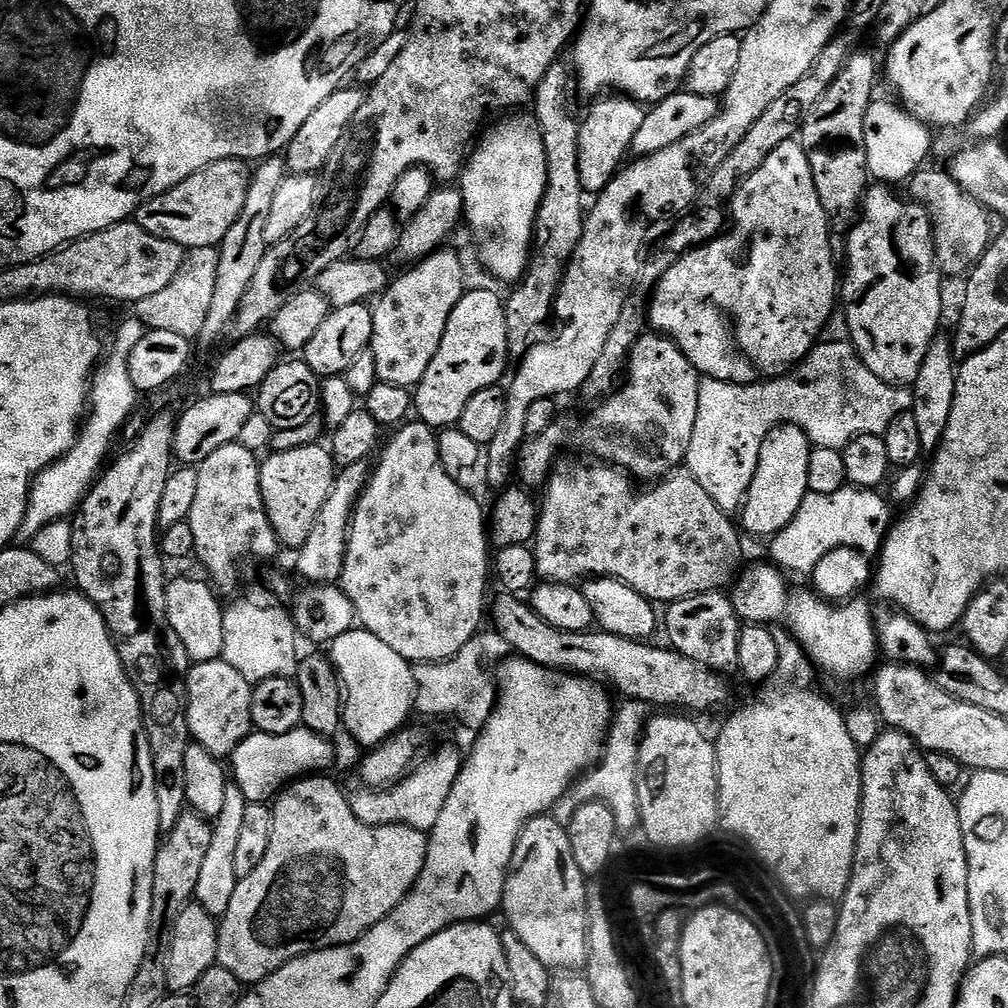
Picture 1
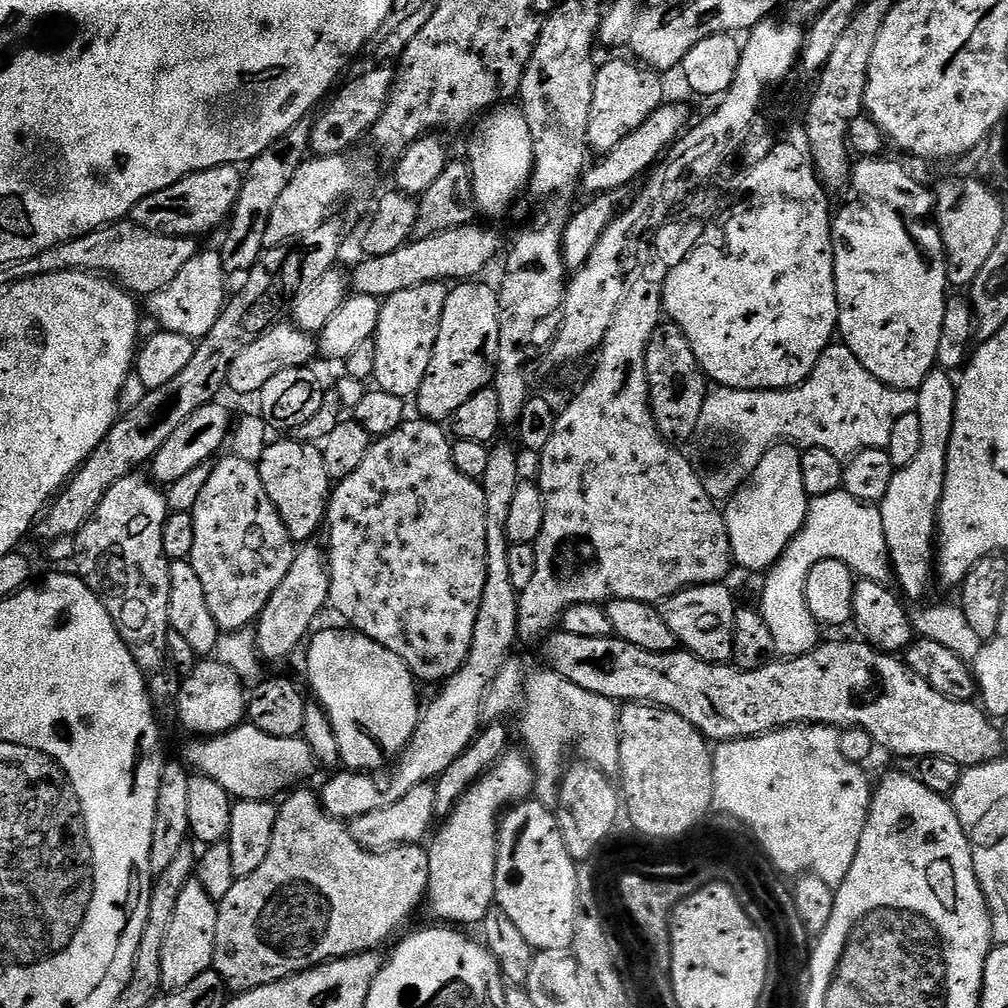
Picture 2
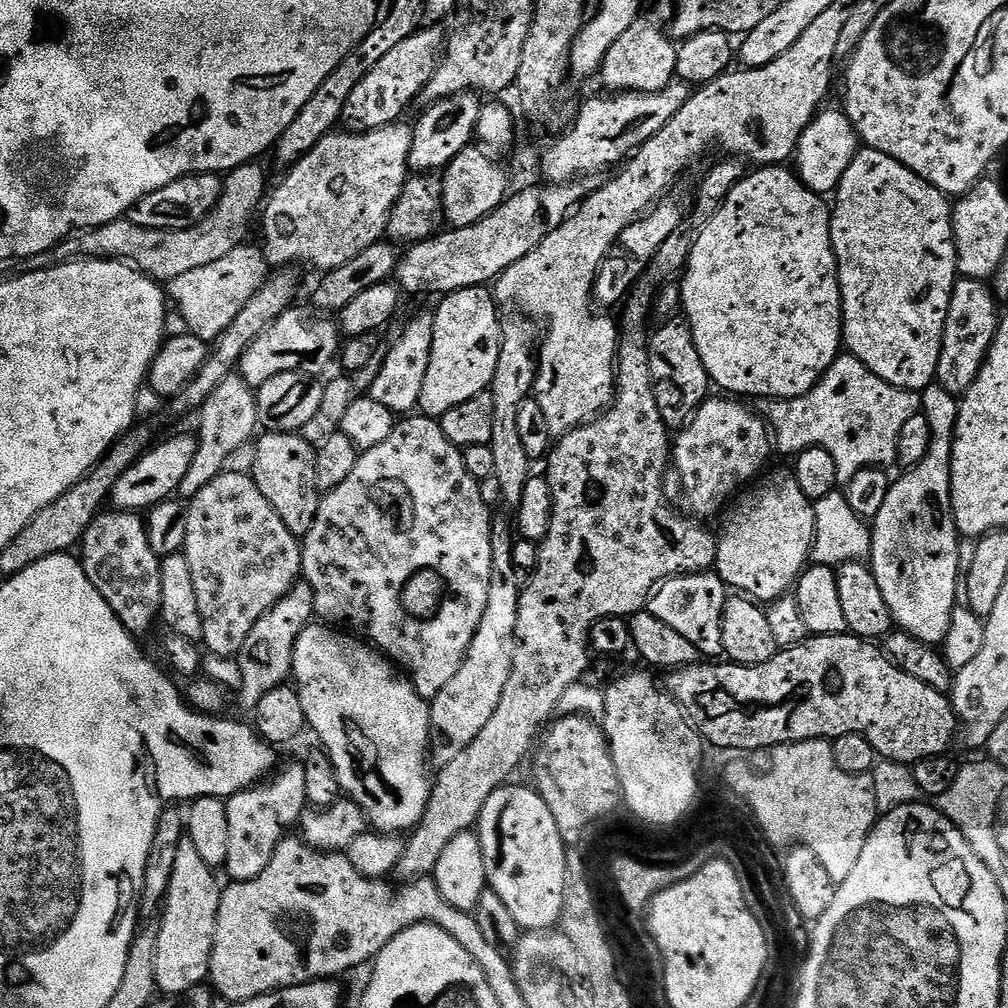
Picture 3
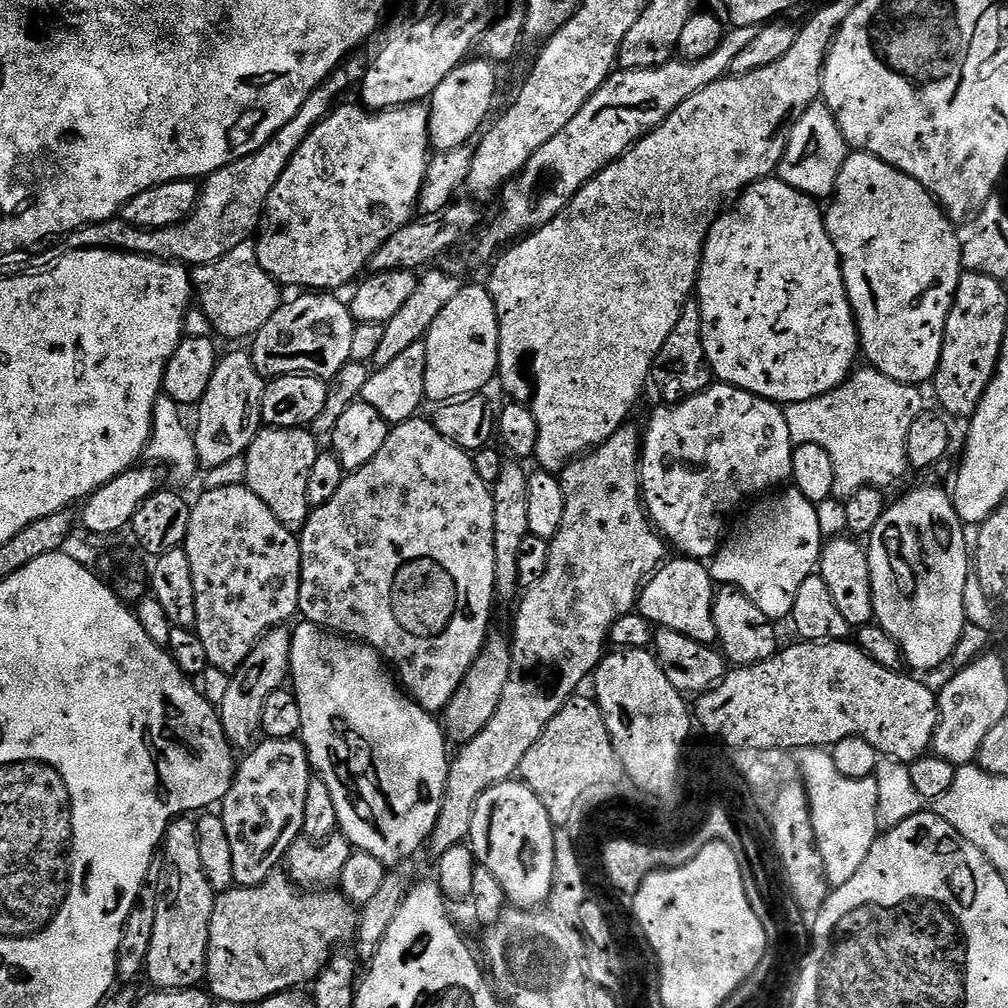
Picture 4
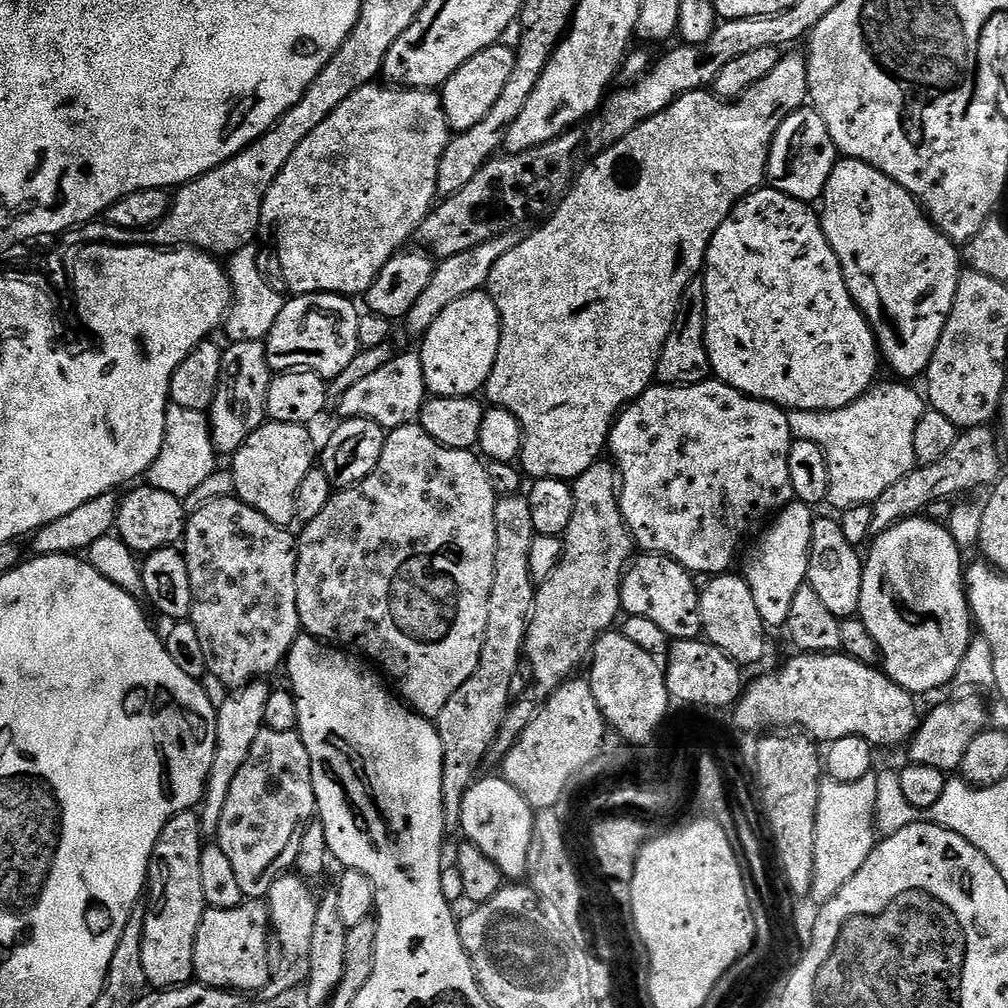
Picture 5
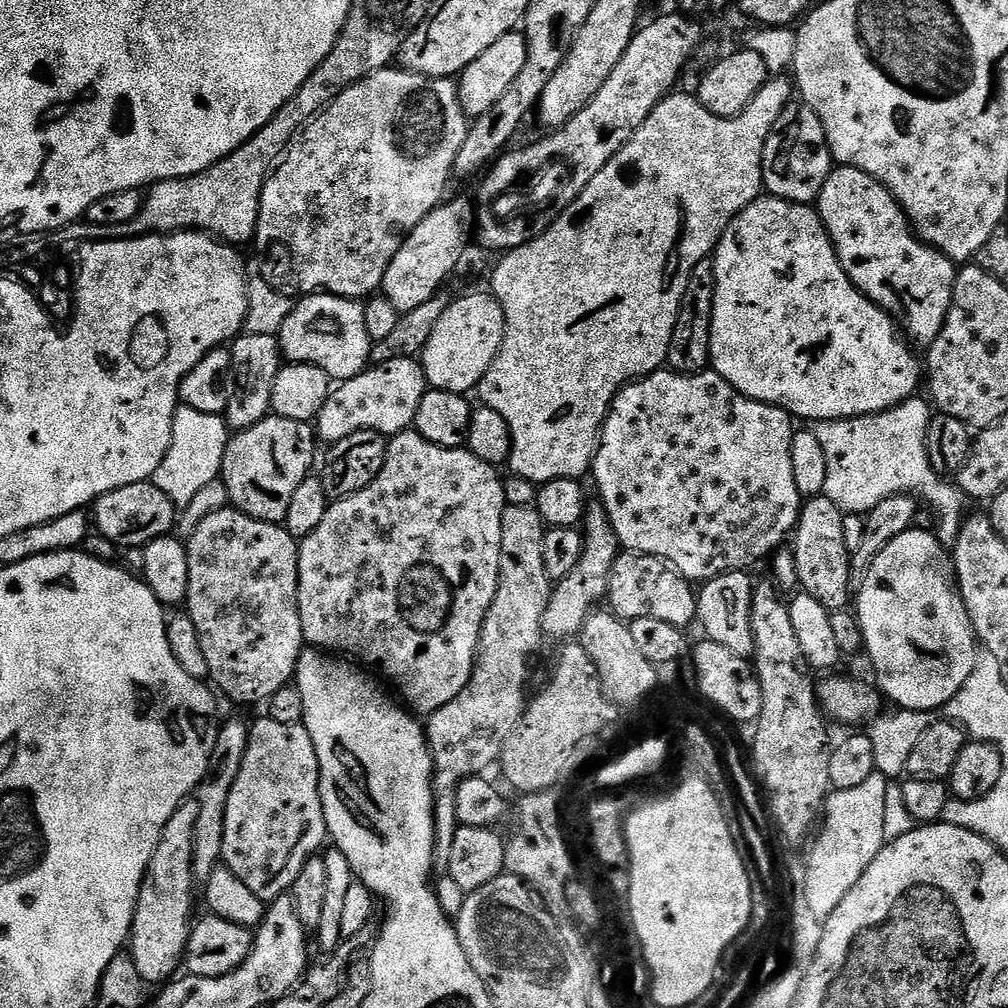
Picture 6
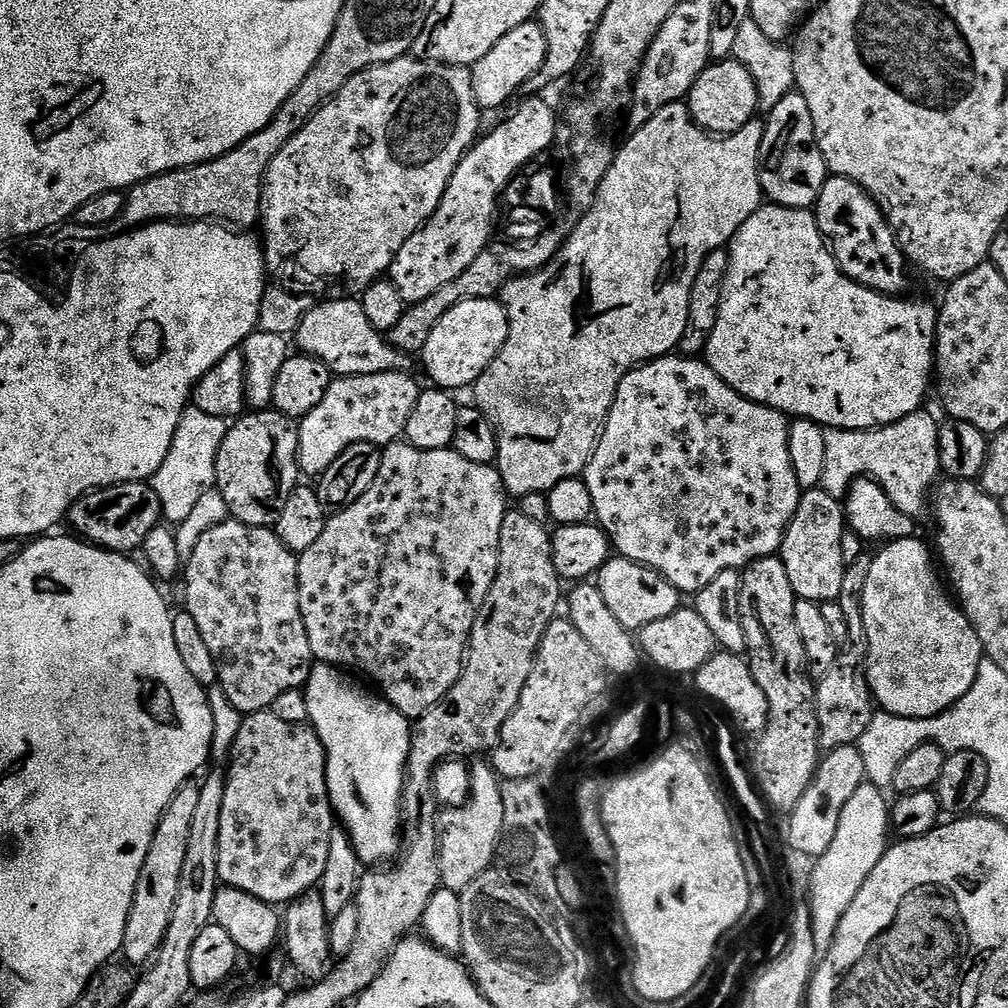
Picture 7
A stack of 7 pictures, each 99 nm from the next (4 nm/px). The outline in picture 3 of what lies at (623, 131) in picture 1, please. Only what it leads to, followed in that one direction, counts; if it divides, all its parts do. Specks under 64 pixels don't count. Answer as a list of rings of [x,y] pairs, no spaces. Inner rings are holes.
[[[660,4],[657,8],[650,8],[641,11],[638,19],[630,26],[630,30],[626,30],[626,34],[622,34],[622,38],[618,38],[618,42],[614,42],[610,50],[606,50],[606,58],[598,73],[598,80],[608,87],[605,89],[661,92],[677,79],[676,49],[678,44],[668,33],[674,19],[673,5]]]

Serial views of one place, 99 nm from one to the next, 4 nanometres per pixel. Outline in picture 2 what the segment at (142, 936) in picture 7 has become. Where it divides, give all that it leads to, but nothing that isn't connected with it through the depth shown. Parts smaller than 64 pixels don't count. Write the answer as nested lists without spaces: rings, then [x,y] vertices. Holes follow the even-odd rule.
[[[197,879],[189,880],[186,886],[182,886],[182,894],[178,894],[174,919],[170,921],[170,930],[166,930],[166,942],[162,946],[162,989],[165,993],[177,992],[190,986],[198,974],[212,968],[217,930],[217,901],[206,894]]]

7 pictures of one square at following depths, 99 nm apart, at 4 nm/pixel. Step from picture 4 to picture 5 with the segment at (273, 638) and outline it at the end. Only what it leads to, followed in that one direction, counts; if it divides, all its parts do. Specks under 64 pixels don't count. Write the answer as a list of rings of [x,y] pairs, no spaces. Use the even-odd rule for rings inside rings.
[[[254,680],[244,688],[229,691],[228,697],[222,702],[216,714],[216,745],[214,746],[214,766],[210,770],[208,789],[204,792],[204,799],[199,805],[200,825],[204,836],[215,837],[218,822],[222,818],[222,809],[226,806],[226,797],[230,794],[230,782],[242,770],[246,758],[250,758],[250,749],[254,747],[254,738],[264,726],[266,718],[266,701],[273,689],[266,686],[264,680]]]

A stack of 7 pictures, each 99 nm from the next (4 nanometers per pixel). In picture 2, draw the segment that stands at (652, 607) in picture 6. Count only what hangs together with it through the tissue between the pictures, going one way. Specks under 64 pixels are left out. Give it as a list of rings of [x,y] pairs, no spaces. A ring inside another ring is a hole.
[[[727,583],[703,584],[686,588],[677,596],[669,596],[659,609],[661,618],[676,635],[677,645],[700,660],[711,664],[728,664],[734,650],[734,618],[738,601],[732,597]]]

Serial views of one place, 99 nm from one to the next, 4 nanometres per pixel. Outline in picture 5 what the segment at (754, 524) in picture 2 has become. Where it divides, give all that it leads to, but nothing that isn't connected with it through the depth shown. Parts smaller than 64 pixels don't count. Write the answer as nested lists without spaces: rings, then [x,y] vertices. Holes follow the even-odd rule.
[[[787,504],[759,533],[760,541],[749,550],[744,560],[743,578],[754,594],[754,603],[758,605],[758,614],[762,614],[762,622],[769,629],[783,629],[787,625],[794,594],[798,594],[800,587],[807,581],[814,519],[812,512],[813,509],[806,504]]]

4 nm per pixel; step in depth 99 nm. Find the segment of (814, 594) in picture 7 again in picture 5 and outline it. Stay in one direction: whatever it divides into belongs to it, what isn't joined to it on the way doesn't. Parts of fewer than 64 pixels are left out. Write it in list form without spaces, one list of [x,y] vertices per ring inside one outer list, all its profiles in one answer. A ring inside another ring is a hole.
[[[828,516],[813,519],[808,578],[806,583],[818,594],[818,598],[829,608],[830,614],[841,618],[852,618],[859,613],[862,598],[864,560],[857,545],[846,542],[839,519]]]

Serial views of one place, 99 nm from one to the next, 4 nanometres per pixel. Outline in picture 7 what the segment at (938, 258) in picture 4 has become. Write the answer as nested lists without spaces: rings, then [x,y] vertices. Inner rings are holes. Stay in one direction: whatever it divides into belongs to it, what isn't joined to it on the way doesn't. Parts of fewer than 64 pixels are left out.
[[[829,175],[816,199],[814,211],[820,233],[830,245],[832,257],[845,276],[876,292],[903,293],[900,291],[908,284],[909,272],[904,254],[880,207],[862,186],[841,176]]]

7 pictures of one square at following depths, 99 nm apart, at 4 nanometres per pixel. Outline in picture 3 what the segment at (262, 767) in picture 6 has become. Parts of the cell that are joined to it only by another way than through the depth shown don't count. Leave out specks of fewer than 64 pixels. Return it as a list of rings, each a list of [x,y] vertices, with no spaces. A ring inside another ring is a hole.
[[[296,762],[282,768],[255,788],[247,788],[245,792],[236,792],[227,797],[226,823],[230,825],[230,838],[222,868],[228,871],[229,881],[250,882],[258,878],[258,874],[270,866],[270,858],[274,858],[278,842],[282,842],[299,825],[301,814],[309,807],[303,763]]]

